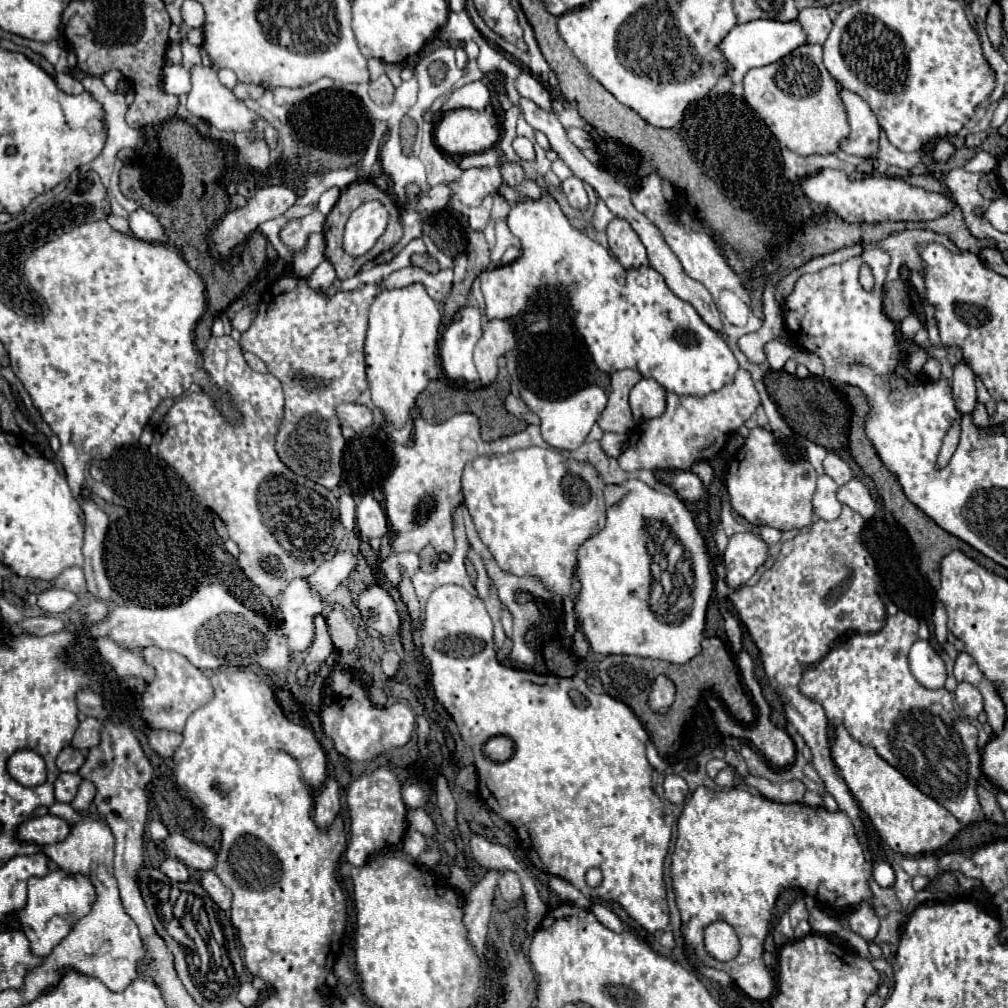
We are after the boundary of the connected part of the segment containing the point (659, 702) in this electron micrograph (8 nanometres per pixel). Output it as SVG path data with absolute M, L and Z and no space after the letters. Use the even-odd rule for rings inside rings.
M659 676L653 684L653 690L651 690L651 696L649 696L649 704L655 712L665 712L671 702L673 702L673 694L675 694L675 688L673 684L665 678L665 676Z

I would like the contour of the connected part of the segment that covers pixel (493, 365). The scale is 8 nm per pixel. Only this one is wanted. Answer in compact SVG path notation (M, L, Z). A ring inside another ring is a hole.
M489 320L487 328L475 348L475 366L481 384L489 386L497 378L497 360L515 348L515 336L505 320Z

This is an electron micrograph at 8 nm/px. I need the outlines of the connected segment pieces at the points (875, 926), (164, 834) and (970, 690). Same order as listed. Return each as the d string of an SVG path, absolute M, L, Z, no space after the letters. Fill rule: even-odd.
M861 904L855 912L849 914L849 926L853 932L857 932L861 938L867 940L869 952L873 958L881 958L881 946L875 942L875 936L879 932L879 916L869 904Z
M153 820L153 822L149 824L149 836L151 836L157 844L163 844L163 842L169 838L169 832L167 832L167 828L163 826L161 820Z
M961 682L955 690L955 700L957 700L957 706L961 708L961 712L967 716L967 718L977 718L979 712L983 712L983 698L981 698L981 692L973 686L973 684L967 684L967 682Z

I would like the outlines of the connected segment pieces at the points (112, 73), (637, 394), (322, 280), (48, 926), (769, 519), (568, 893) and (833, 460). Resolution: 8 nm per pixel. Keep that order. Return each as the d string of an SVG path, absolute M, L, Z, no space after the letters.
M109 70L109 72L105 72L105 74L101 76L101 80L103 80L103 84L105 84L111 92L115 92L117 82L119 82L119 80L123 80L123 74L121 74L121 72L117 72L117 70Z
M641 378L629 394L633 418L637 422L643 422L643 420L661 416L665 412L665 396L667 392L657 380Z
M323 260L323 262L315 268L315 272L307 278L307 282L311 284L311 288L321 290L321 292L325 292L325 290L333 284L333 280L335 280L335 270L333 270L333 266L331 266L329 260Z
M55 870L55 872L49 872L47 876L43 878L31 878L29 882L29 890L27 890L27 906L25 910L19 912L17 920L19 920L19 930L23 930L31 942L31 950L37 954L37 956L49 956L51 950L71 932L73 924L77 924L93 906L95 902L95 890L93 890L93 884L85 878L85 876L79 876L79 874L65 874L61 870Z
M753 428L749 432L727 476L731 506L753 526L799 530L811 524L811 496L815 492L817 474L805 458L791 460L787 448L773 438L775 436L765 428Z
M549 876L549 886L559 894L559 898L563 902L571 902L571 904L583 904L583 908L589 908L591 902L577 890L573 888L567 880L559 878L559 876Z
M829 452L827 458L823 460L823 468L825 468L825 474L831 476L839 486L845 484L847 480L851 480L851 476L853 476L849 464L847 464L845 460L841 460L841 458L839 458L837 454L833 454L833 452Z

